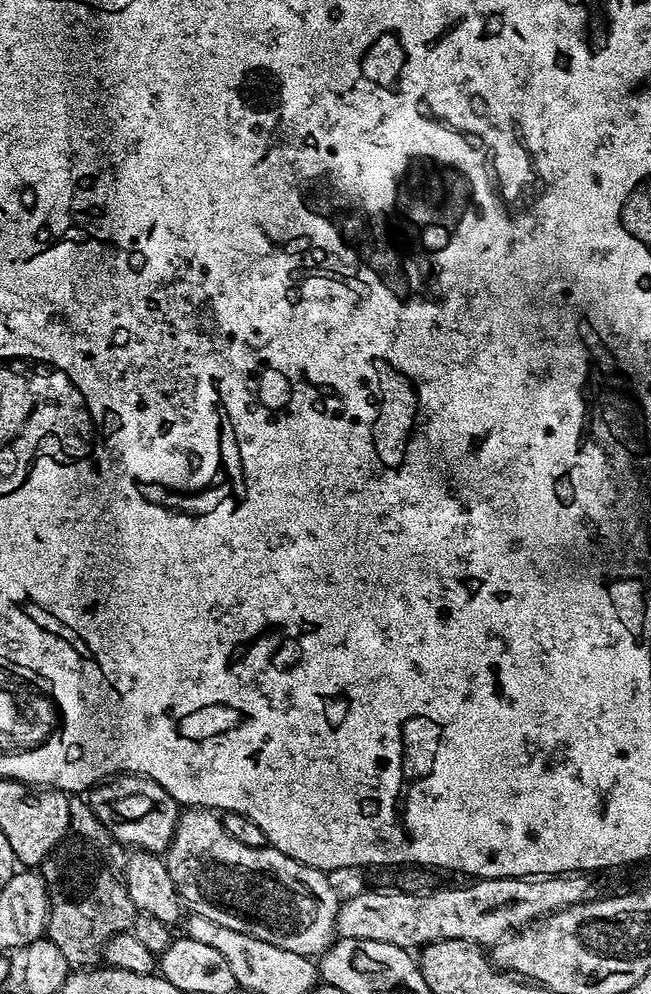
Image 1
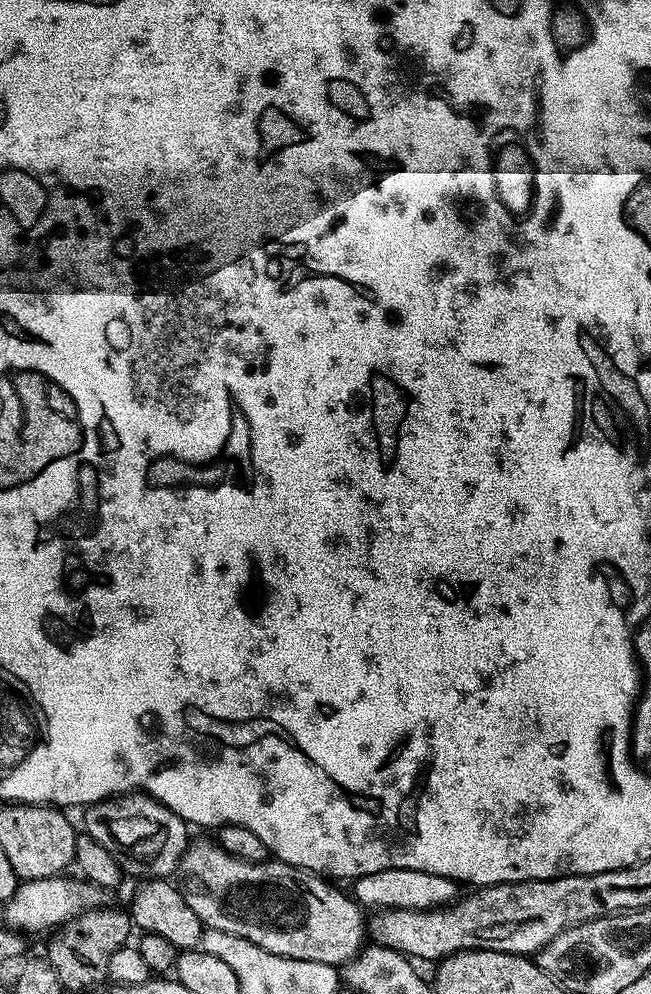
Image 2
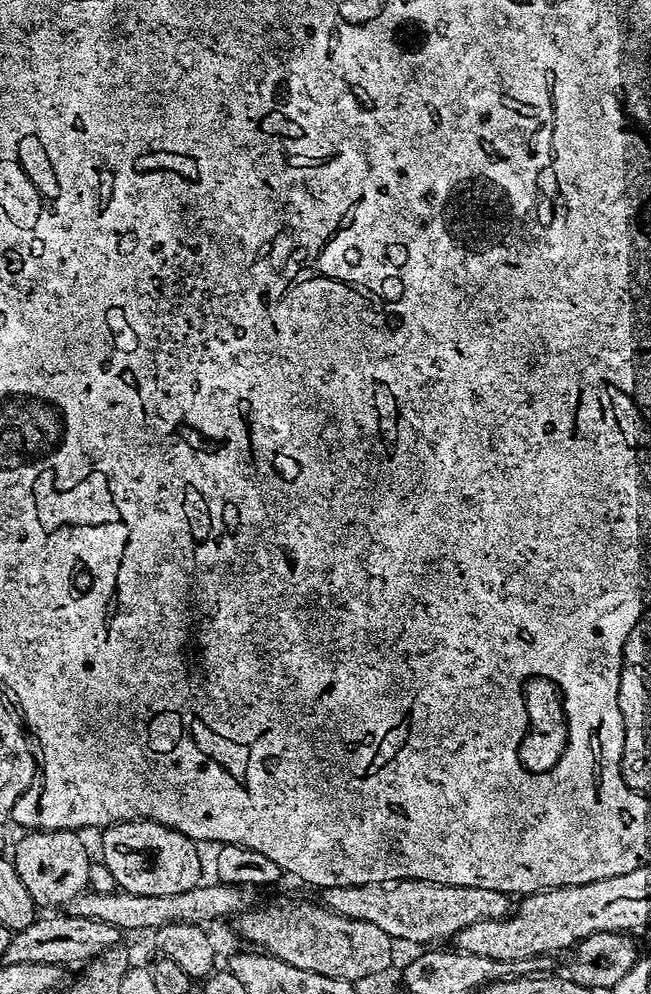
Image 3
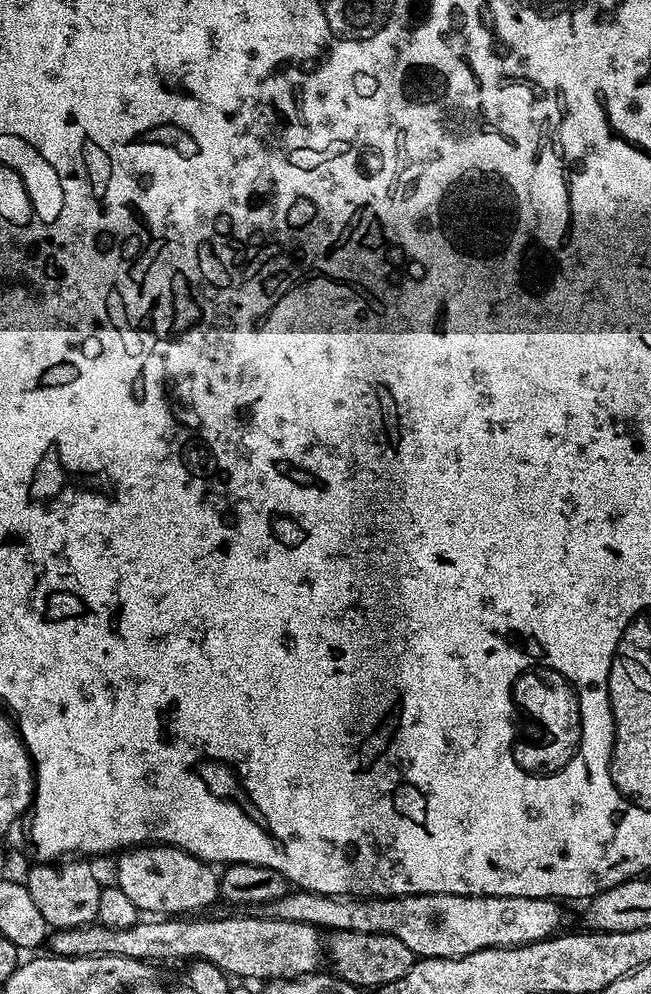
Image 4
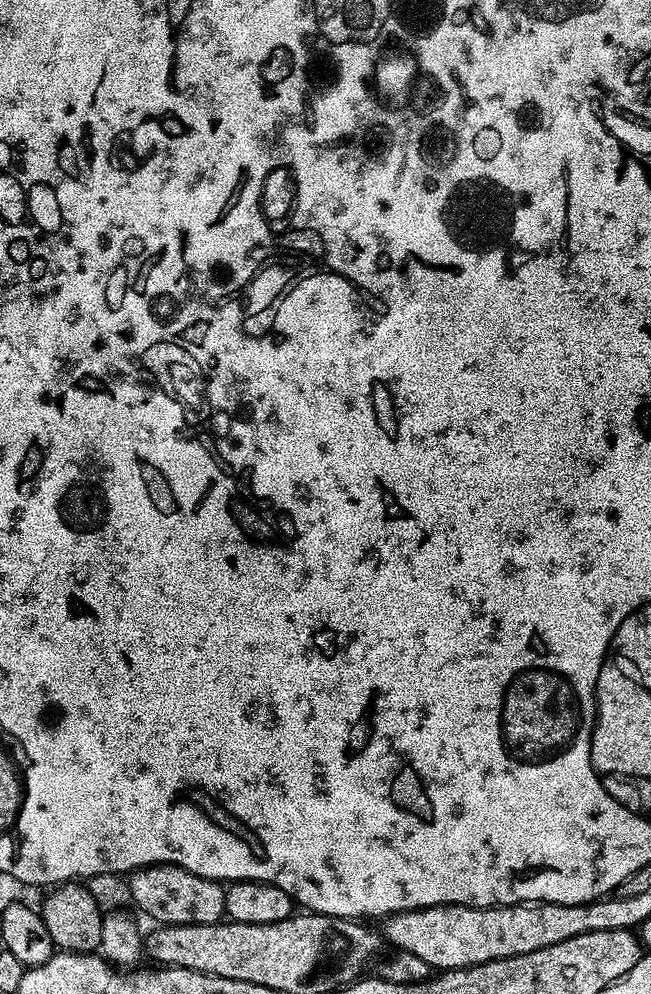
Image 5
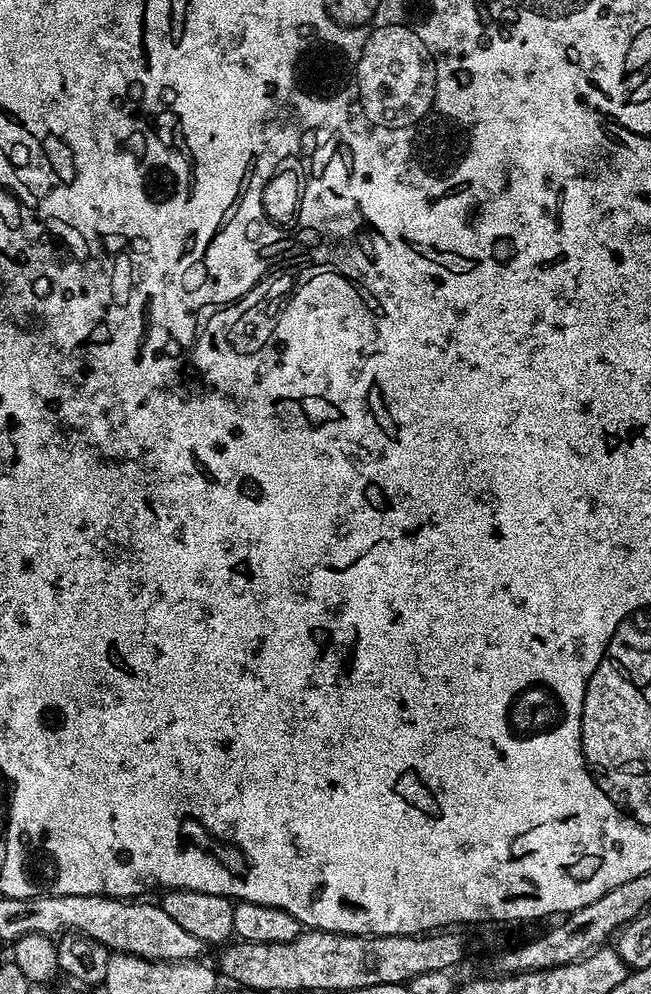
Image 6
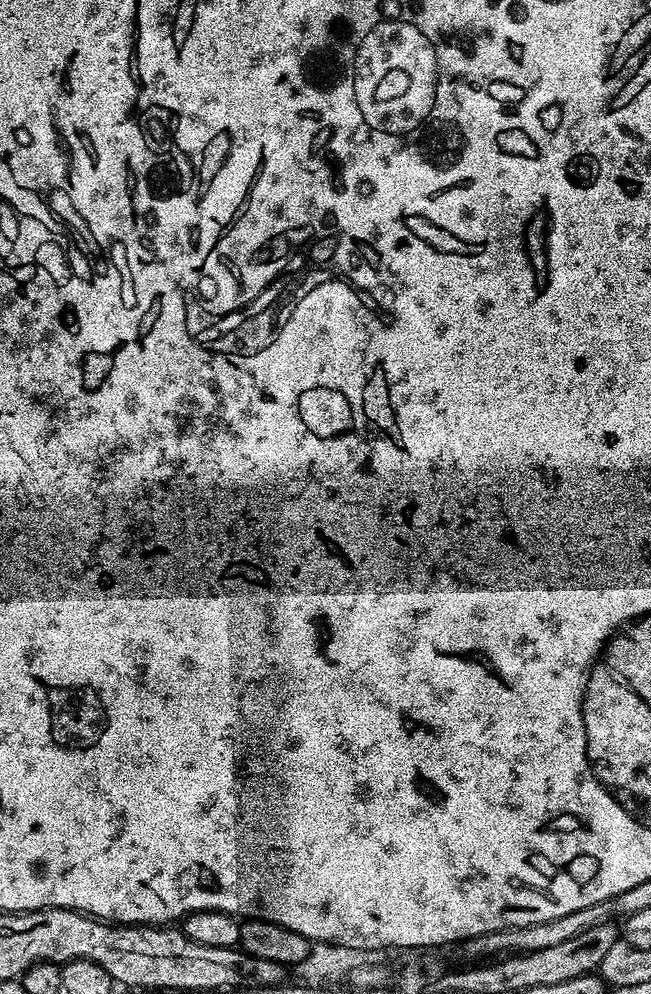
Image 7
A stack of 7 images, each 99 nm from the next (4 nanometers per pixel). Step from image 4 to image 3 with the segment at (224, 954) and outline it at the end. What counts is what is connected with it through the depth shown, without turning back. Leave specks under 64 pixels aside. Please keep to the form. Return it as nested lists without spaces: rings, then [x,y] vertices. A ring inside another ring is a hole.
[[[44,914],[26,926],[21,932],[12,934],[12,941],[2,957],[4,964],[77,964],[82,966],[88,961],[101,956],[108,948],[115,948],[121,943],[121,929],[94,918],[82,918],[71,914]]]

